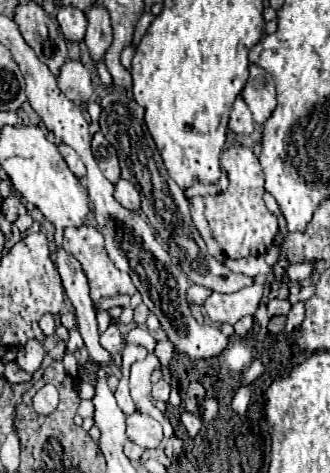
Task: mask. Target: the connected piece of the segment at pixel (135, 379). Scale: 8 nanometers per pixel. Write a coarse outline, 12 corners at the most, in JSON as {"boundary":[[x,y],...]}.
{"boundary":[[149,354],[130,369],[129,391],[140,412],[164,426],[169,438],[173,427],[151,399],[151,372],[159,360]]}

